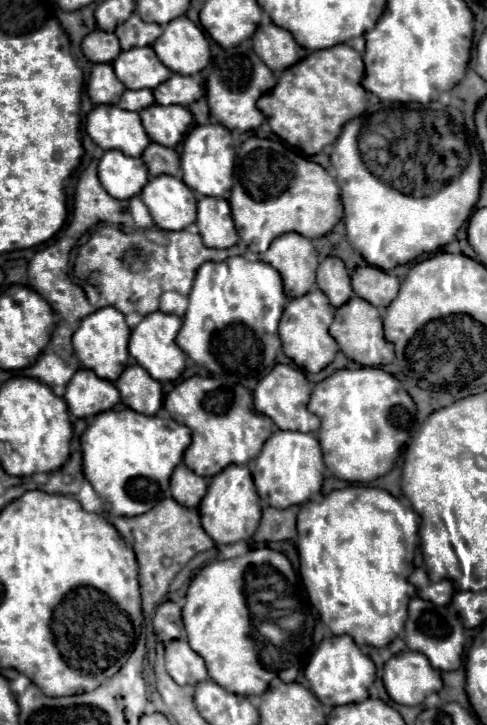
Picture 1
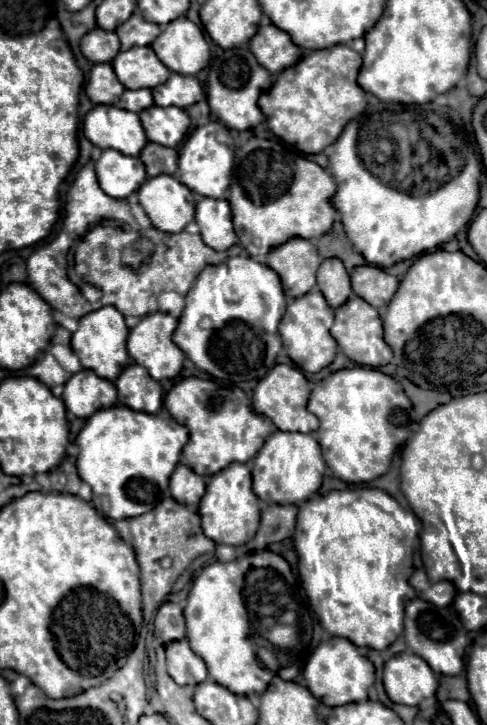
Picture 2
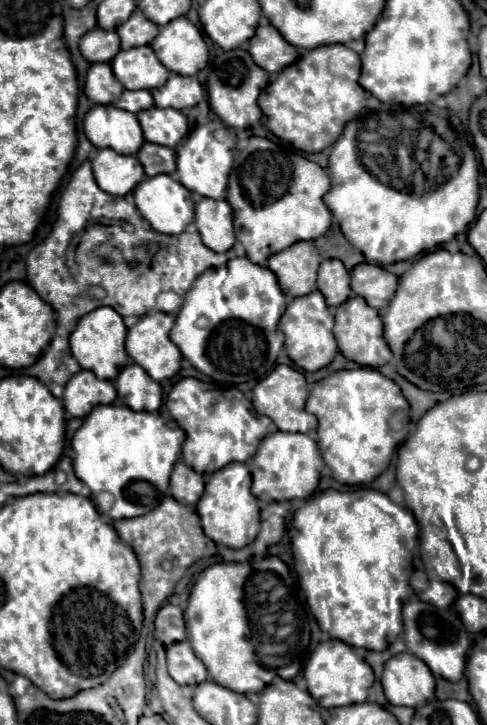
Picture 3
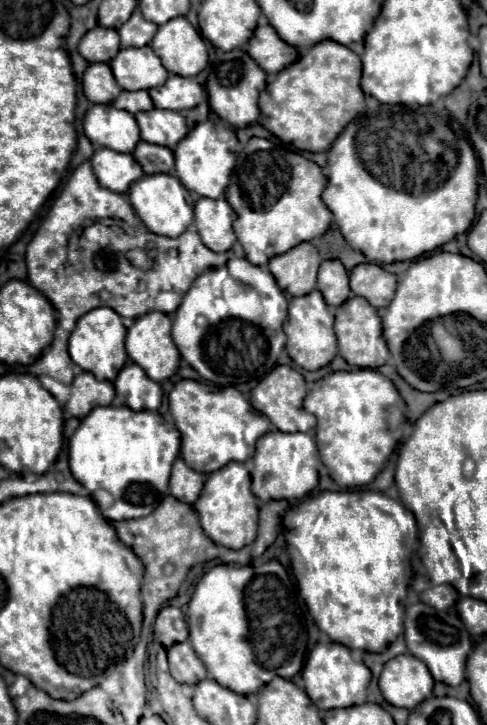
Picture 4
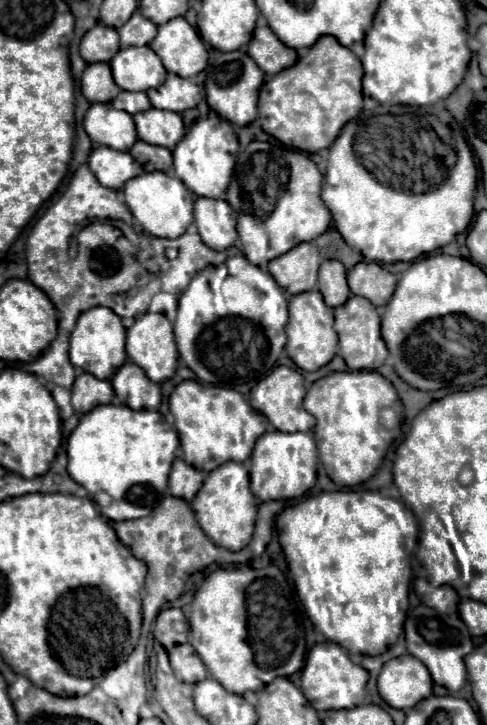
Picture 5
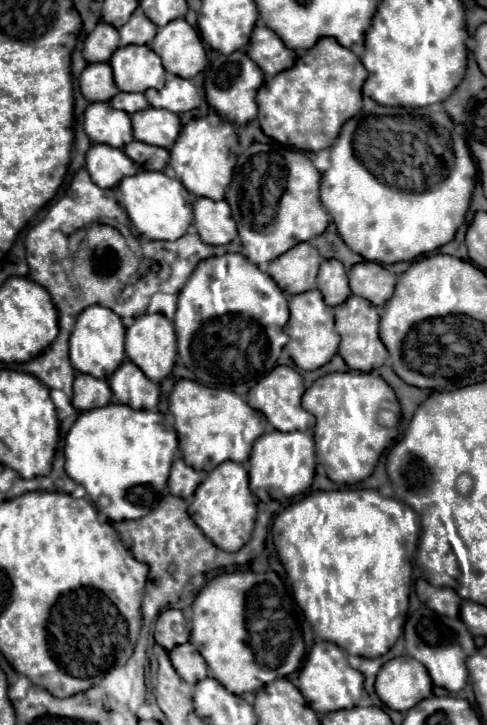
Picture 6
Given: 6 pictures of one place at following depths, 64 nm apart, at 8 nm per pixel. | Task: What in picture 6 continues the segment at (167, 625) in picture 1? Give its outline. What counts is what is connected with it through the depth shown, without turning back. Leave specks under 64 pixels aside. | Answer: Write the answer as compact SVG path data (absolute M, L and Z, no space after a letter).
M164 610L160 616L158 616L158 622L156 622L156 630L154 630L154 640L166 648L168 652L178 646L178 644L184 644L190 640L190 626L184 618L184 614L180 610Z

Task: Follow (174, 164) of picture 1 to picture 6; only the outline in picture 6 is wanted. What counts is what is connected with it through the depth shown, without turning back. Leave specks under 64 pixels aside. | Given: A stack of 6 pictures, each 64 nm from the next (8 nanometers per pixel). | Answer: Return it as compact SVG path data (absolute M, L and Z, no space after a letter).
M134 140L124 148L124 152L128 152L128 156L132 156L132 160L136 160L142 170L164 170L168 164L168 150L160 146L150 146Z

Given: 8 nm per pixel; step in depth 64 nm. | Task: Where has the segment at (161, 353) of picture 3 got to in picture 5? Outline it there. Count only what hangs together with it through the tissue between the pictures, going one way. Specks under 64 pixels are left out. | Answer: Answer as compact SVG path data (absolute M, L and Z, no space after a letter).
M148 312L138 316L126 334L126 354L134 364L144 368L146 376L152 382L164 382L166 378L172 378L178 362L178 350L170 320L164 314L148 314Z

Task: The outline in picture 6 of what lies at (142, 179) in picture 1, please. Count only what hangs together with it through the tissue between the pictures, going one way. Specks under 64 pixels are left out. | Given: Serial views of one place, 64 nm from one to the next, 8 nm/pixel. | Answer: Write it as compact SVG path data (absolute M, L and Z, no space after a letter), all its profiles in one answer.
M92 144L86 152L88 174L100 188L114 188L124 176L134 176L140 166L130 160L120 148L108 144Z

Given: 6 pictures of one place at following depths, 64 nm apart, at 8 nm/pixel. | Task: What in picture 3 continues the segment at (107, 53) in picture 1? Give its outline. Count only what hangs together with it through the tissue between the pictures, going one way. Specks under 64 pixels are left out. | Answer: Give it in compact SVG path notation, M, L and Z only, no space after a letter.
M94 28L80 40L80 52L88 62L110 62L120 50L120 38L114 30Z

